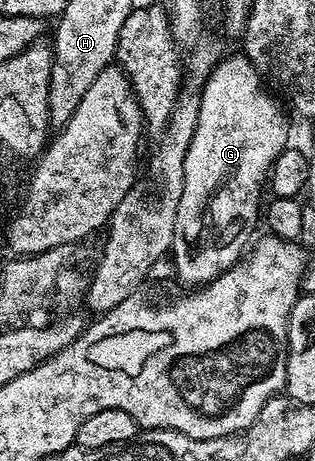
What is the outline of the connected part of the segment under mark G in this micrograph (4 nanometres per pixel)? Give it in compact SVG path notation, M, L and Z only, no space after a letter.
M245 55L238 56L224 56L209 75L201 95L201 115L197 115L197 131L193 131L189 155L185 155L185 187L181 191L181 203L177 207L175 220L179 246L174 250L173 260L175 277L183 280L187 287L208 285L226 269L232 269L239 264L241 260L239 252L243 248L244 250L248 248L252 240L251 228L254 227L255 220L258 217L260 220L261 217L259 192L262 189L264 192L265 182L277 155L281 155L281 151L289 145L287 117L283 114L284 106L282 104L279 106L270 97L272 94L264 88L265 82L250 59Z

